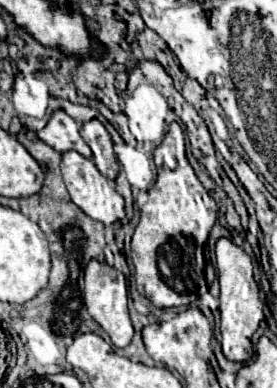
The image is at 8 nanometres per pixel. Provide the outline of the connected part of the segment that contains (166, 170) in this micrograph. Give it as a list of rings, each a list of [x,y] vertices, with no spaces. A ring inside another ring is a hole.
[[[172,122],[162,144],[156,146],[154,164],[158,178],[152,190],[148,190],[148,202],[142,206],[140,222],[131,239],[136,284],[138,292],[156,308],[188,306],[208,290],[204,280],[204,248],[218,208],[188,164],[185,135],[179,123]]]

